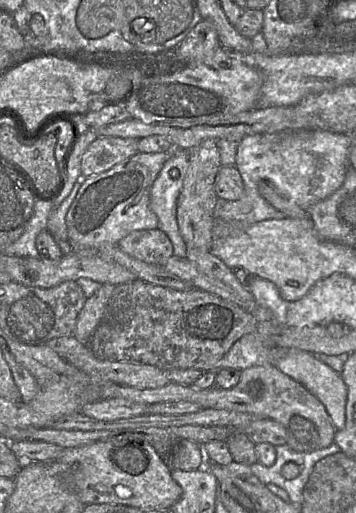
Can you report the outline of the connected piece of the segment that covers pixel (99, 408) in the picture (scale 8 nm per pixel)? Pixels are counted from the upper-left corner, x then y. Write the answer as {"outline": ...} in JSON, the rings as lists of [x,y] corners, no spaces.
{"outline":[[[112,398],[86,404],[80,413],[98,421],[116,421],[146,415],[148,407],[123,398]]]}

